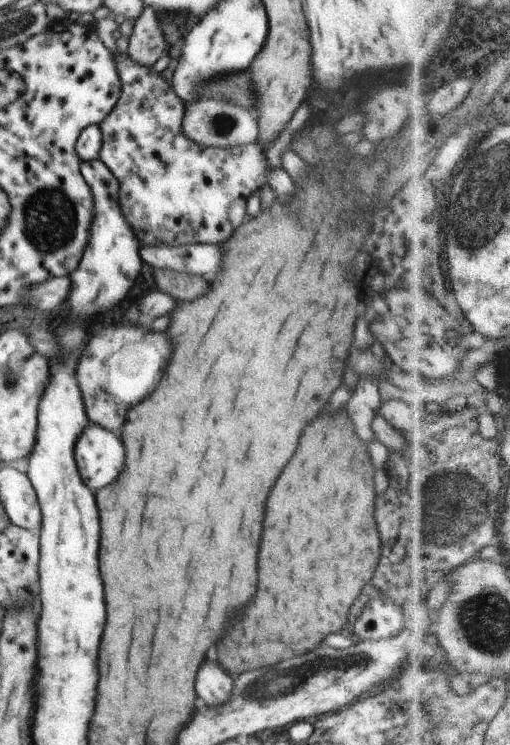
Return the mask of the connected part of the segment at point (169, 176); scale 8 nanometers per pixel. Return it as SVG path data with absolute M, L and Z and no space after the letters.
M114 54L117 71L121 80L121 95L110 114L98 124L103 134L103 143L99 152L99 159L112 171L112 174L119 182L118 204L123 212L125 219L133 228L135 236L139 242L147 245L170 245L173 247L181 247L184 245L209 244L220 245L226 238L232 236L232 232L244 222L244 214L246 214L246 206L248 197L264 182L264 186L270 186L272 192L276 194L276 198L280 198L280 202L286 202L286 198L294 192L294 184L290 180L290 176L282 170L282 168L272 168L268 164L266 158L266 149L258 142L254 141L249 145L238 145L235 147L203 147L198 143L190 140L184 133L181 132L181 124L185 113L186 104L183 106L183 100L174 92L172 86L168 85L159 74L152 72L152 67L143 67L137 65L127 54L118 56Z

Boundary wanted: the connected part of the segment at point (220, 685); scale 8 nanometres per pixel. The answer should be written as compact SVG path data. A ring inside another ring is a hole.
M204 662L198 670L196 692L206 704L222 704L228 700L232 690L232 678L214 662Z

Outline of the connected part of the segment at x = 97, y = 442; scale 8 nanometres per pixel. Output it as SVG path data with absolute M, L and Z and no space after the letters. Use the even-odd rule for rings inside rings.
M92 422L76 441L74 456L80 478L90 490L110 484L126 462L120 438Z

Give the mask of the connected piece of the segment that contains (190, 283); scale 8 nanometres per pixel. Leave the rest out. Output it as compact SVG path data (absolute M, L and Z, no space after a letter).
M155 269L157 288L172 296L174 300L194 300L208 290L208 282L198 276L180 274L168 269Z

